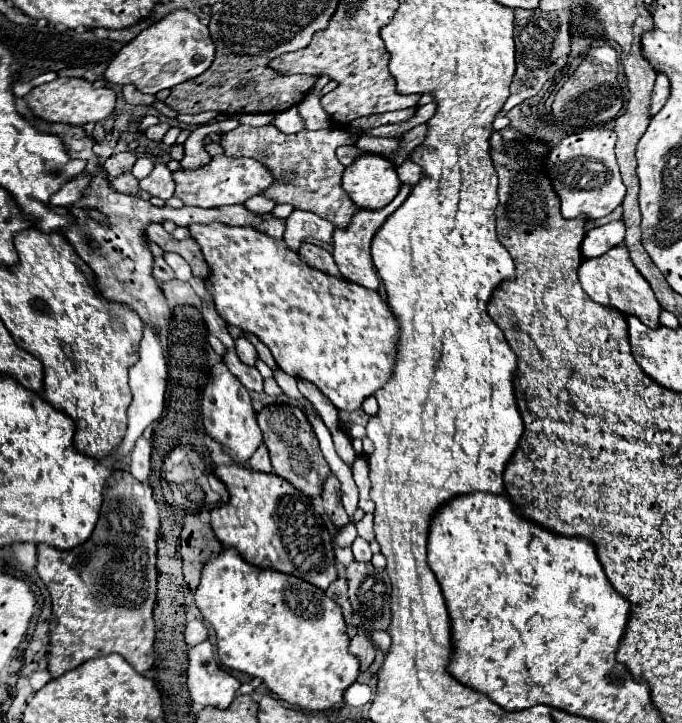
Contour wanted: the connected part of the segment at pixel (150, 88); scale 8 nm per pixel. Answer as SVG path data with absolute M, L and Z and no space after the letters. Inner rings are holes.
M179 9L179 11L173 11L171 15L167 15L165 19L161 19L159 23L151 25L149 29L141 31L131 43L127 43L117 53L117 57L111 61L111 65L107 67L105 79L109 83L115 83L115 85L129 85L131 83L141 93L155 95L161 89L171 89L171 87L175 87L175 85L179 85L183 81L199 77L203 71L209 69L209 65L213 63L213 59L215 59L215 43L209 37L209 29L197 19L197 15L193 15L191 11Z

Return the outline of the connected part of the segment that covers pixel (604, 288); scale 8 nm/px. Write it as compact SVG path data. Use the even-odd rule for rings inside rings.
M617 245L601 257L585 259L579 267L579 281L585 289L585 293L595 303L613 307L613 309L621 311L623 315L635 315L641 323L645 323L651 329L659 327L661 305L657 303L657 297L653 295L649 283L645 283L645 277L633 267L633 261L629 259L629 251L625 245Z

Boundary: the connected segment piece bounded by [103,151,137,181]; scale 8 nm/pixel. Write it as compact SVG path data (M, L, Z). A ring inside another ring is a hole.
M127 151L127 153L117 153L117 155L111 155L105 163L103 163L103 169L107 171L109 175L109 181L113 181L117 175L125 173L125 171L131 171L131 167L135 165L137 157L135 153Z

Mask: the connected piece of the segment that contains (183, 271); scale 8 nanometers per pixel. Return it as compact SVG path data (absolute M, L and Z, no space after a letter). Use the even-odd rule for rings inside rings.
M165 253L165 261L167 261L169 267L175 271L175 279L189 281L189 279L193 277L189 263L187 263L181 255L177 255L177 253Z

